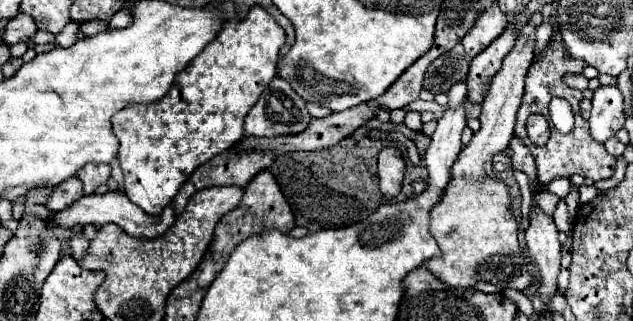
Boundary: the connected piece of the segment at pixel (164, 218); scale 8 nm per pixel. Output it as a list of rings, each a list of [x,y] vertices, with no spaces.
[[[108,191],[106,195],[84,195],[80,197],[76,203],[72,203],[70,207],[62,209],[62,211],[56,211],[52,213],[52,219],[48,221],[50,225],[58,227],[58,229],[72,229],[74,225],[108,225],[108,223],[116,223],[118,227],[122,227],[126,233],[130,235],[136,235],[136,237],[158,237],[162,235],[172,223],[174,223],[174,211],[172,207],[166,207],[160,215],[148,215],[144,211],[140,211],[140,207],[136,207],[124,193],[118,193],[118,191]]]

